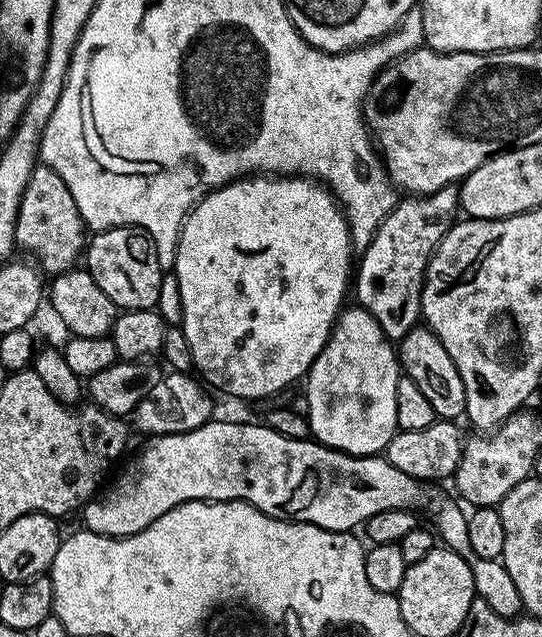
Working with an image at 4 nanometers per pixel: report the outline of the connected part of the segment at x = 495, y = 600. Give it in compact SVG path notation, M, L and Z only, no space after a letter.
M212 419L202 426L188 432L151 436L142 449L138 459L132 460L124 471L107 489L101 490L84 505L85 530L103 537L122 538L145 530L155 519L166 511L190 501L245 501L264 514L280 521L306 522L322 527L332 533L346 533L356 526L366 523L374 515L388 510L419 511L431 519L433 530L445 548L455 551L467 561L474 577L476 596L488 603L494 611L501 611L502 603L496 593L508 593L507 616L514 618L523 612L521 595L514 579L498 559L483 560L476 556L470 544L467 512L442 489L431 482L420 482L412 476L399 471L385 456L350 456L320 442L304 438L289 439L260 423L240 423L238 421L218 421Z

